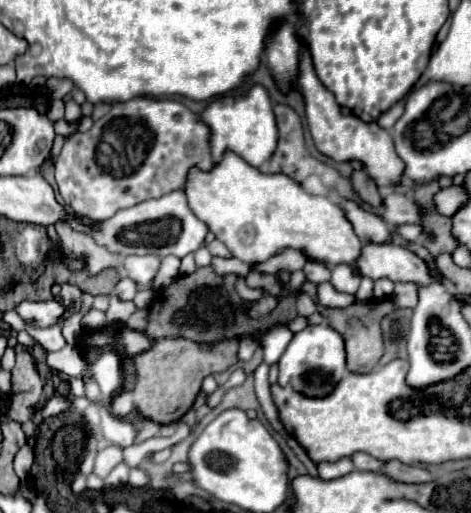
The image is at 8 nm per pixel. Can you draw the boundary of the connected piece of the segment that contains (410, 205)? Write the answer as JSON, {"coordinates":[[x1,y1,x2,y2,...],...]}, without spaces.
{"coordinates":[[387,193,383,197,383,213,381,213,381,219,387,223,387,225,403,225,403,223,419,223,421,221,421,213,419,213,419,207,409,199,405,197,403,193]]}

